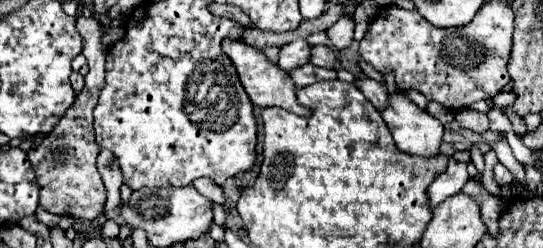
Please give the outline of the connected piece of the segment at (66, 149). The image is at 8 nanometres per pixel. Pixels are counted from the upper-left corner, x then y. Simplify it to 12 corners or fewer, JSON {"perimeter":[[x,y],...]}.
{"perimeter":[[97,18],[76,29],[85,88],[27,158],[39,204],[59,216],[103,216],[93,108],[105,84]]}

